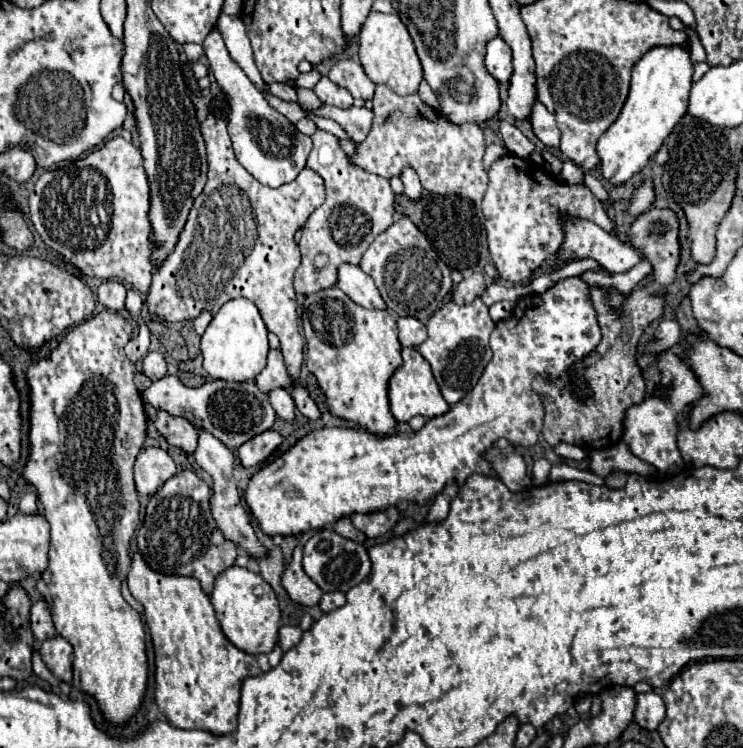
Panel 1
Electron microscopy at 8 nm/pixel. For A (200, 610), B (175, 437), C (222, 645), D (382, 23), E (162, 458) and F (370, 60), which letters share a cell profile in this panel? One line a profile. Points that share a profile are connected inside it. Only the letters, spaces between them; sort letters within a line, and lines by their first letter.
A C
B
D F
E

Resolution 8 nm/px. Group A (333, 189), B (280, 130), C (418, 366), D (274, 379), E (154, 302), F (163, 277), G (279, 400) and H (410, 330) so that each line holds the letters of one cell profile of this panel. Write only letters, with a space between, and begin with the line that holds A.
A
B
C
D
E F
G
H

